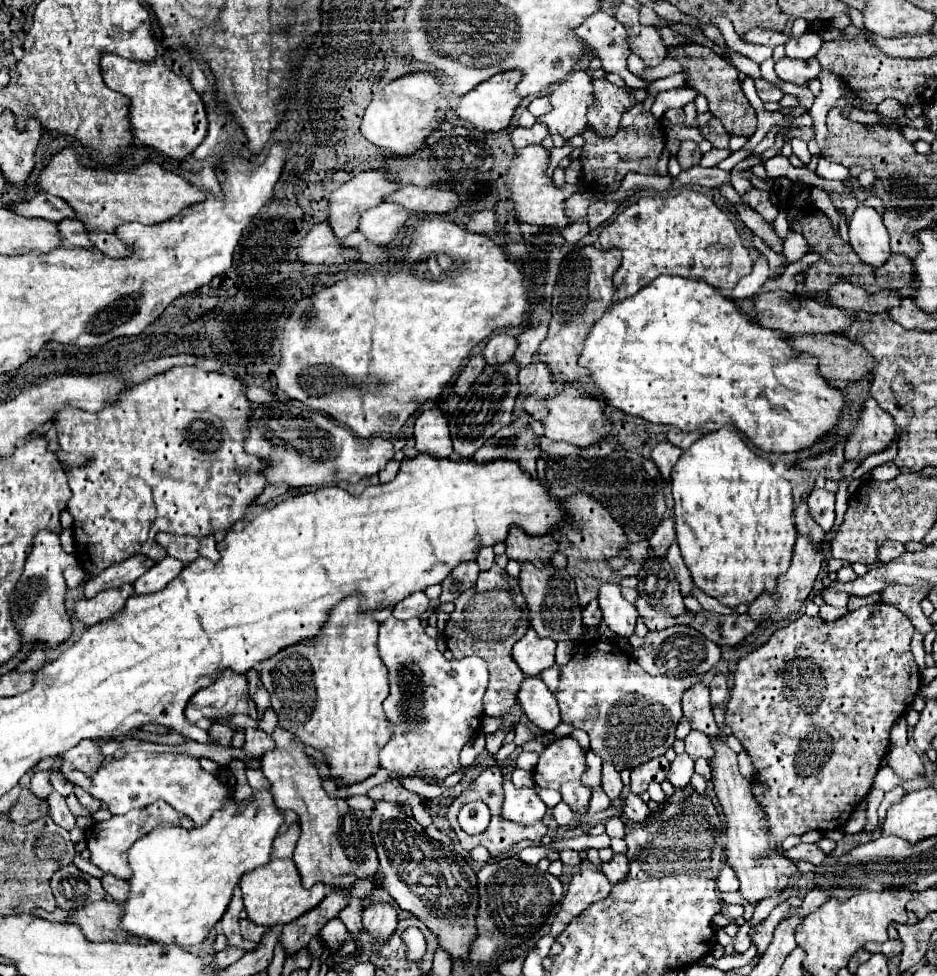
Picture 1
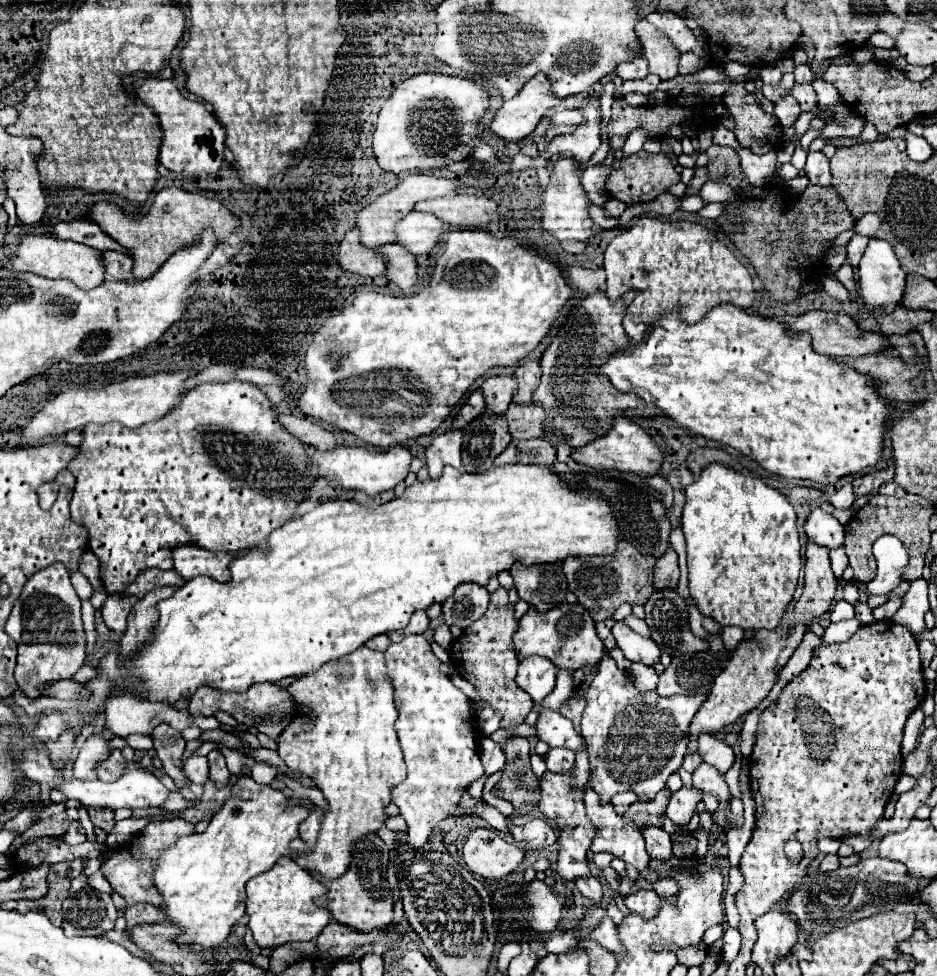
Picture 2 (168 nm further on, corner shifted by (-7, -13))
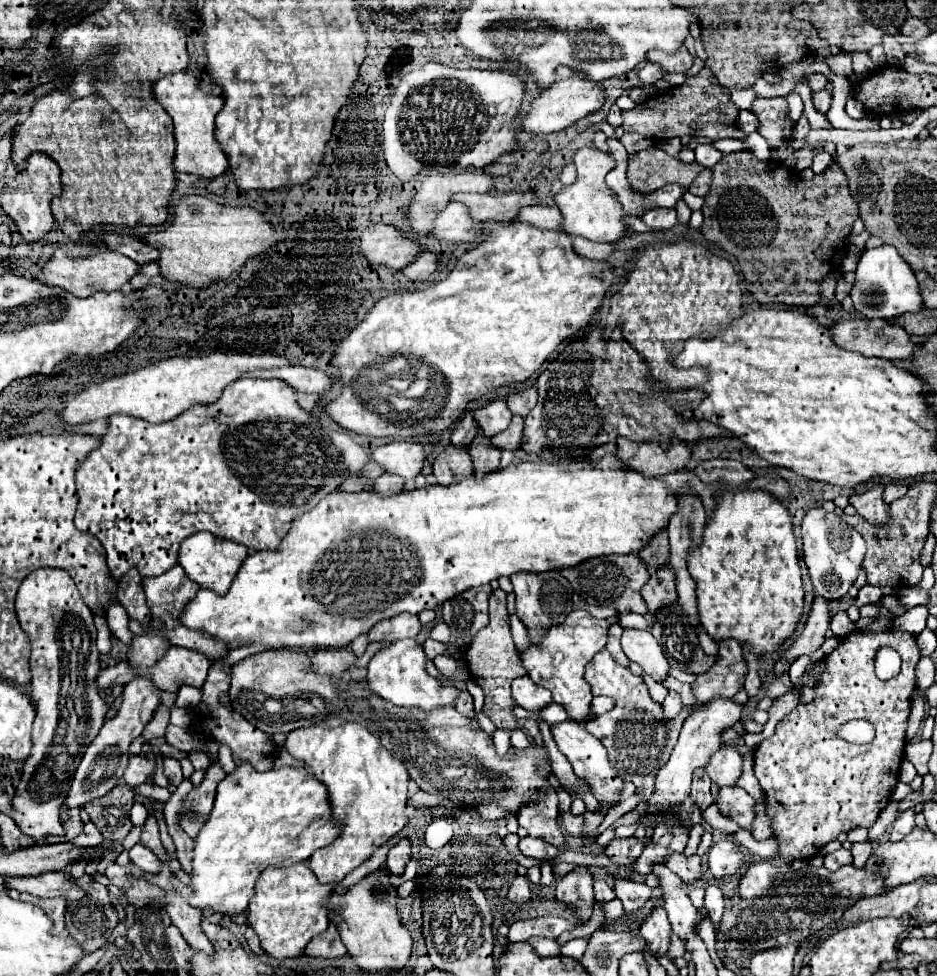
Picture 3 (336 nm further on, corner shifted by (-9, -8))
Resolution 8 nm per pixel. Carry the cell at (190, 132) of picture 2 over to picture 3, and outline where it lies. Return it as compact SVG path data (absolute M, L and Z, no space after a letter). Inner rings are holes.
M186 71L162 77L154 85L154 93L156 93L156 99L162 103L162 107L168 111L168 115L174 121L174 137L176 137L174 167L176 171L194 173L206 179L220 177L228 167L228 159L226 159L224 149L214 137L214 127L216 127L214 117L222 109L224 97L202 91L196 77Z

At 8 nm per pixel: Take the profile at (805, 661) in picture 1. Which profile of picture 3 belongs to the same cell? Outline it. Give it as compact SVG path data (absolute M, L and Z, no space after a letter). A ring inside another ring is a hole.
M888 629L884 633L868 633L854 631L840 641L840 645L822 661L818 667L822 669L822 679L816 687L818 697L812 703L798 703L798 707L784 717L776 733L760 743L754 751L754 773L762 785L764 797L768 801L768 813L772 819L774 837L780 841L780 857L778 859L758 859L740 881L742 899L754 899L766 893L774 883L774 877L782 873L782 869L790 869L796 859L814 857L826 843L834 841L840 833L850 831L854 827L872 827L880 815L880 811L890 801L894 785L898 783L898 771L904 757L904 737L908 727L910 713L910 697L916 685L916 663L920 659L920 649L916 645L916 637L904 631ZM880 645L894 647L902 657L902 671L890 679L880 681L874 675L874 655ZM852 719L864 719L872 723L876 737L866 745L848 743L836 737L840 725Z

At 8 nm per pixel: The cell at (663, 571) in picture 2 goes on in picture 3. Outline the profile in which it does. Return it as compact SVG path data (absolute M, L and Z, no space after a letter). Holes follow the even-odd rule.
M666 567L656 569L650 581L642 587L642 597L648 605L648 615L656 615L662 607L676 603L676 585L674 585L674 571Z

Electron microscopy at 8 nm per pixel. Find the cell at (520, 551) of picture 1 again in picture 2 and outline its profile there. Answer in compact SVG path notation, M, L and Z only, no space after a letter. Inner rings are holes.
M516 562L510 568L518 596L538 610L550 610L566 600L566 578L560 562L526 566Z

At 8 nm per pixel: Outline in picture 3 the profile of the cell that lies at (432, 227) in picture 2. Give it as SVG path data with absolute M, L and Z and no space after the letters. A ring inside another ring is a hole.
M450 203L442 213L438 213L432 235L438 239L460 243L474 241L482 231L486 231L486 227L470 217L470 211L464 203Z

